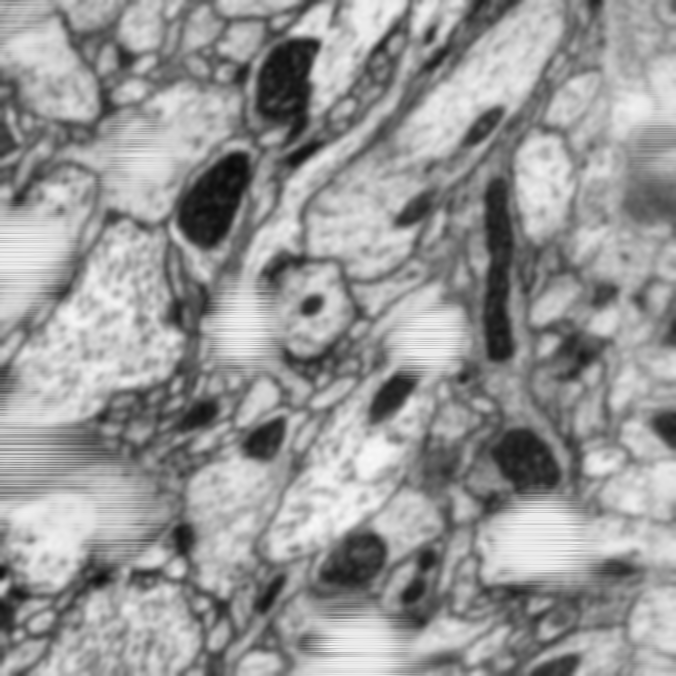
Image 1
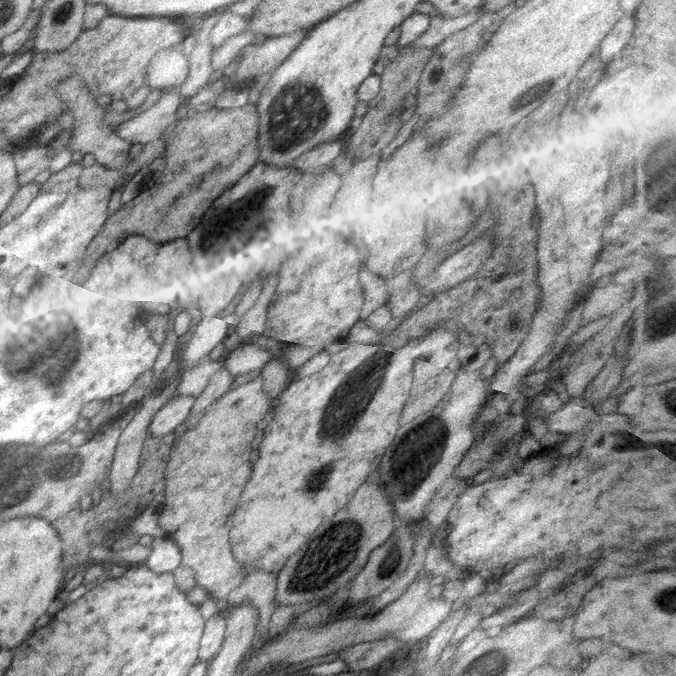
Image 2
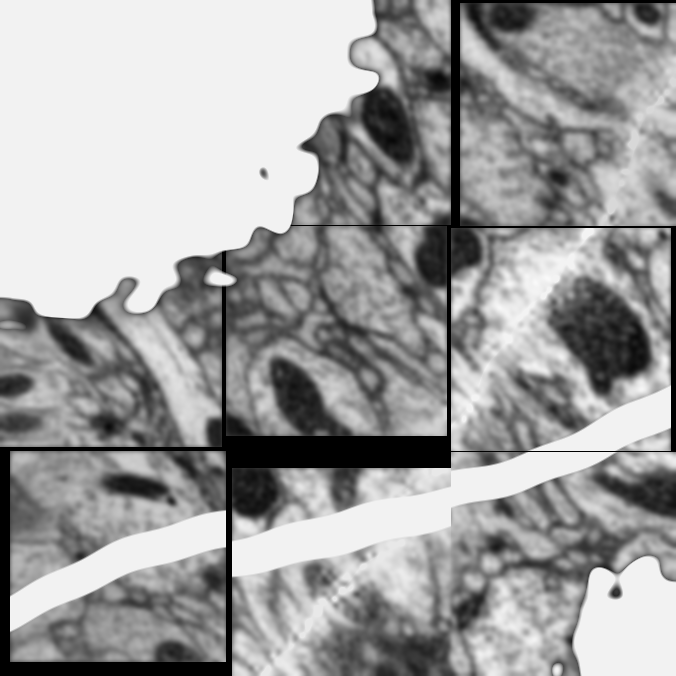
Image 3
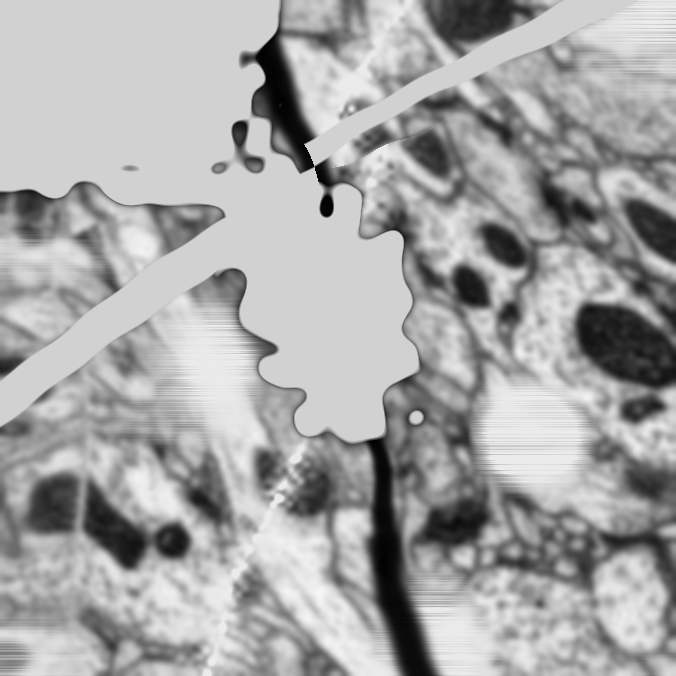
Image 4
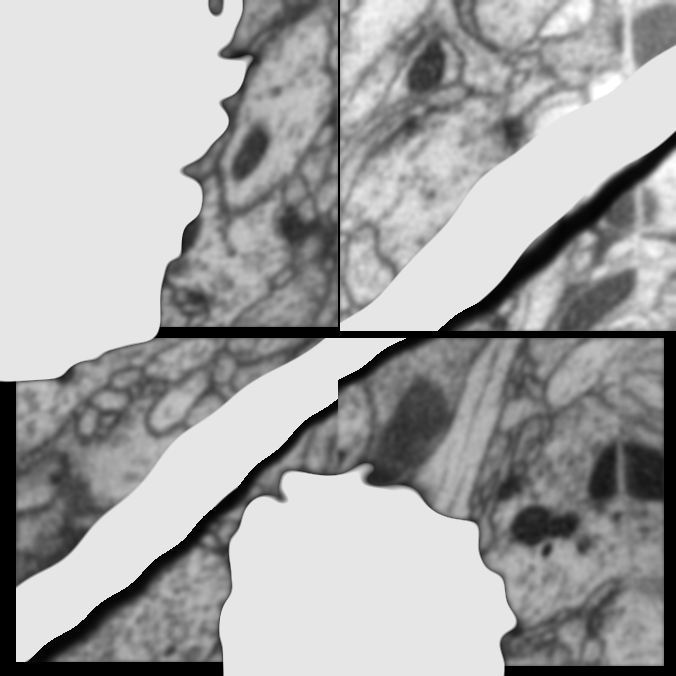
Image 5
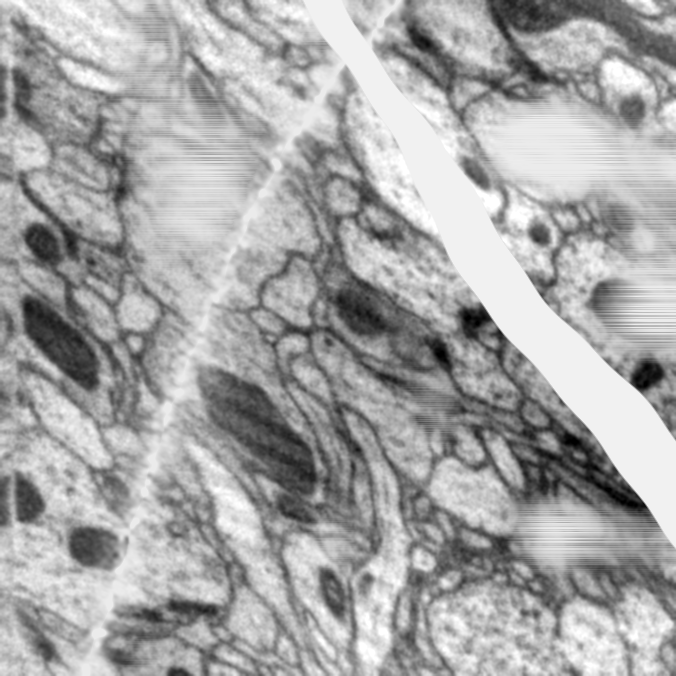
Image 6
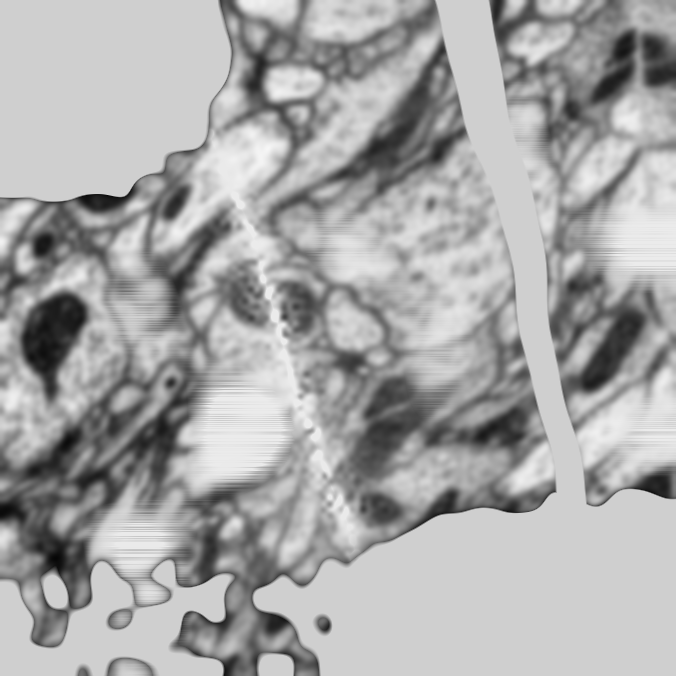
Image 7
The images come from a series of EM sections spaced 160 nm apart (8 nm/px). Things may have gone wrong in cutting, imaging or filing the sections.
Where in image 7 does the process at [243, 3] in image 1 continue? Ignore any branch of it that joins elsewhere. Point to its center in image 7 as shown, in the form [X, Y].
[361, 1]

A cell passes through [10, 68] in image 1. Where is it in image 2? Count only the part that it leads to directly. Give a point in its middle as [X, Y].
[89, 135]

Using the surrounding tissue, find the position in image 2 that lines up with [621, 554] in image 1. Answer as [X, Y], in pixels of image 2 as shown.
[580, 533]

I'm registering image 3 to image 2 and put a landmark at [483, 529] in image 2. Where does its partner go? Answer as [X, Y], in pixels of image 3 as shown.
[176, 503]

